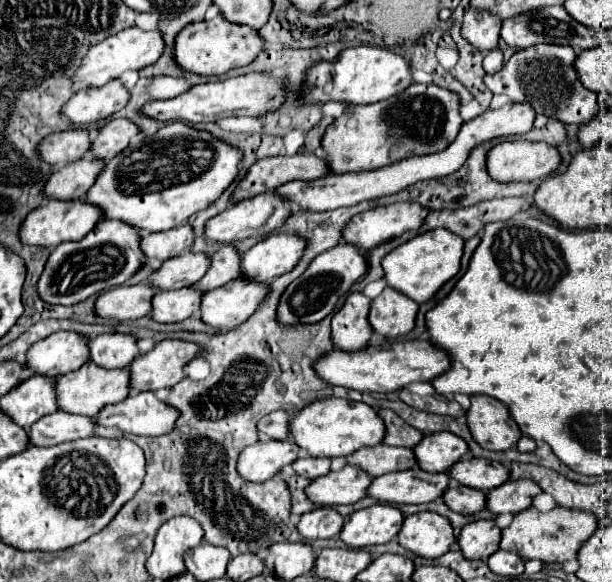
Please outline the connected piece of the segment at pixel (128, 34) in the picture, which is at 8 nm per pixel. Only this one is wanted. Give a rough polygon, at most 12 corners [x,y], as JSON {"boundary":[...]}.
{"boundary":[[129,27],[93,45],[73,89],[101,87],[153,65],[157,29]]}

